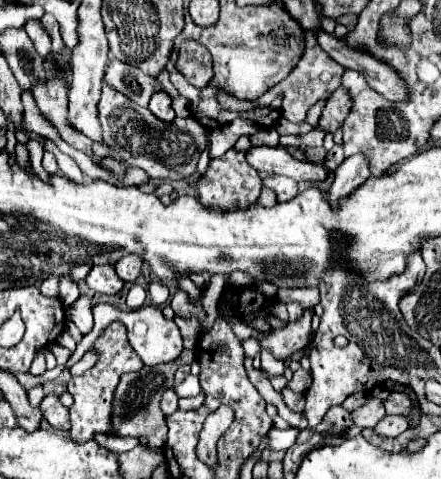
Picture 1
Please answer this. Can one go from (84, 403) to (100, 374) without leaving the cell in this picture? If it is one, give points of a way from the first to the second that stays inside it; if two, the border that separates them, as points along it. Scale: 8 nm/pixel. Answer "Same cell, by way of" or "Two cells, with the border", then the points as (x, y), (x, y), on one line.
Same cell, by way of (98, 391)

